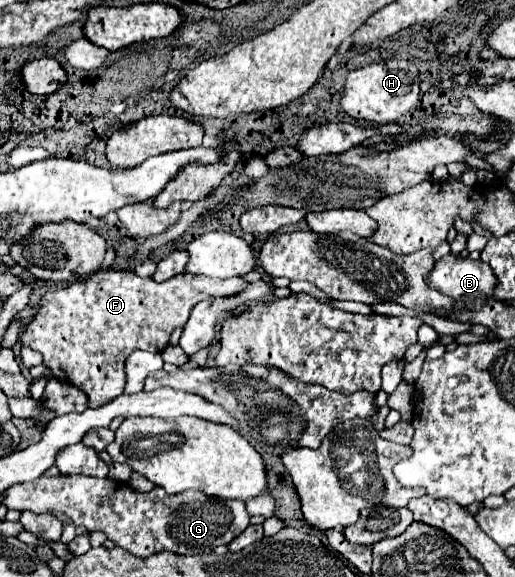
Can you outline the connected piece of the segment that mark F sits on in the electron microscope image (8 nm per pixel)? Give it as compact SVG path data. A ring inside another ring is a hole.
M109 270L97 272L85 280L79 280L67 288L47 292L41 298L33 322L21 336L21 344L43 354L43 364L51 370L57 380L71 382L81 388L89 398L89 408L99 408L109 400L123 394L125 388L125 360L135 350L161 352L171 332L177 326L185 326L191 308L205 298L219 298L241 292L247 286L243 278L207 278L197 274L179 274L165 282L155 282L151 278L141 278L133 270Z

